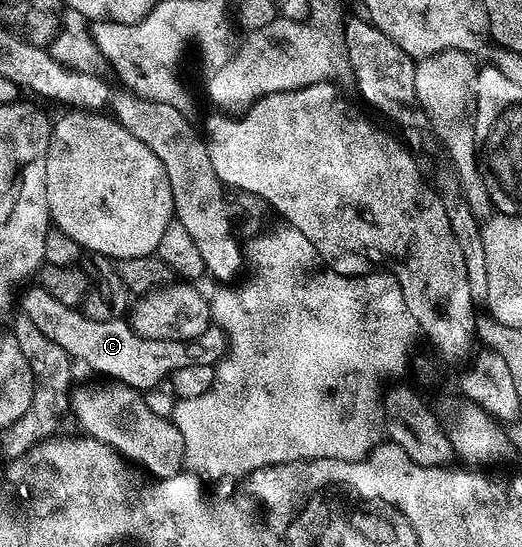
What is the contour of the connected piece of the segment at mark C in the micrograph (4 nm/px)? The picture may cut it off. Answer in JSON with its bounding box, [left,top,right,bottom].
[22,285,229,393]

